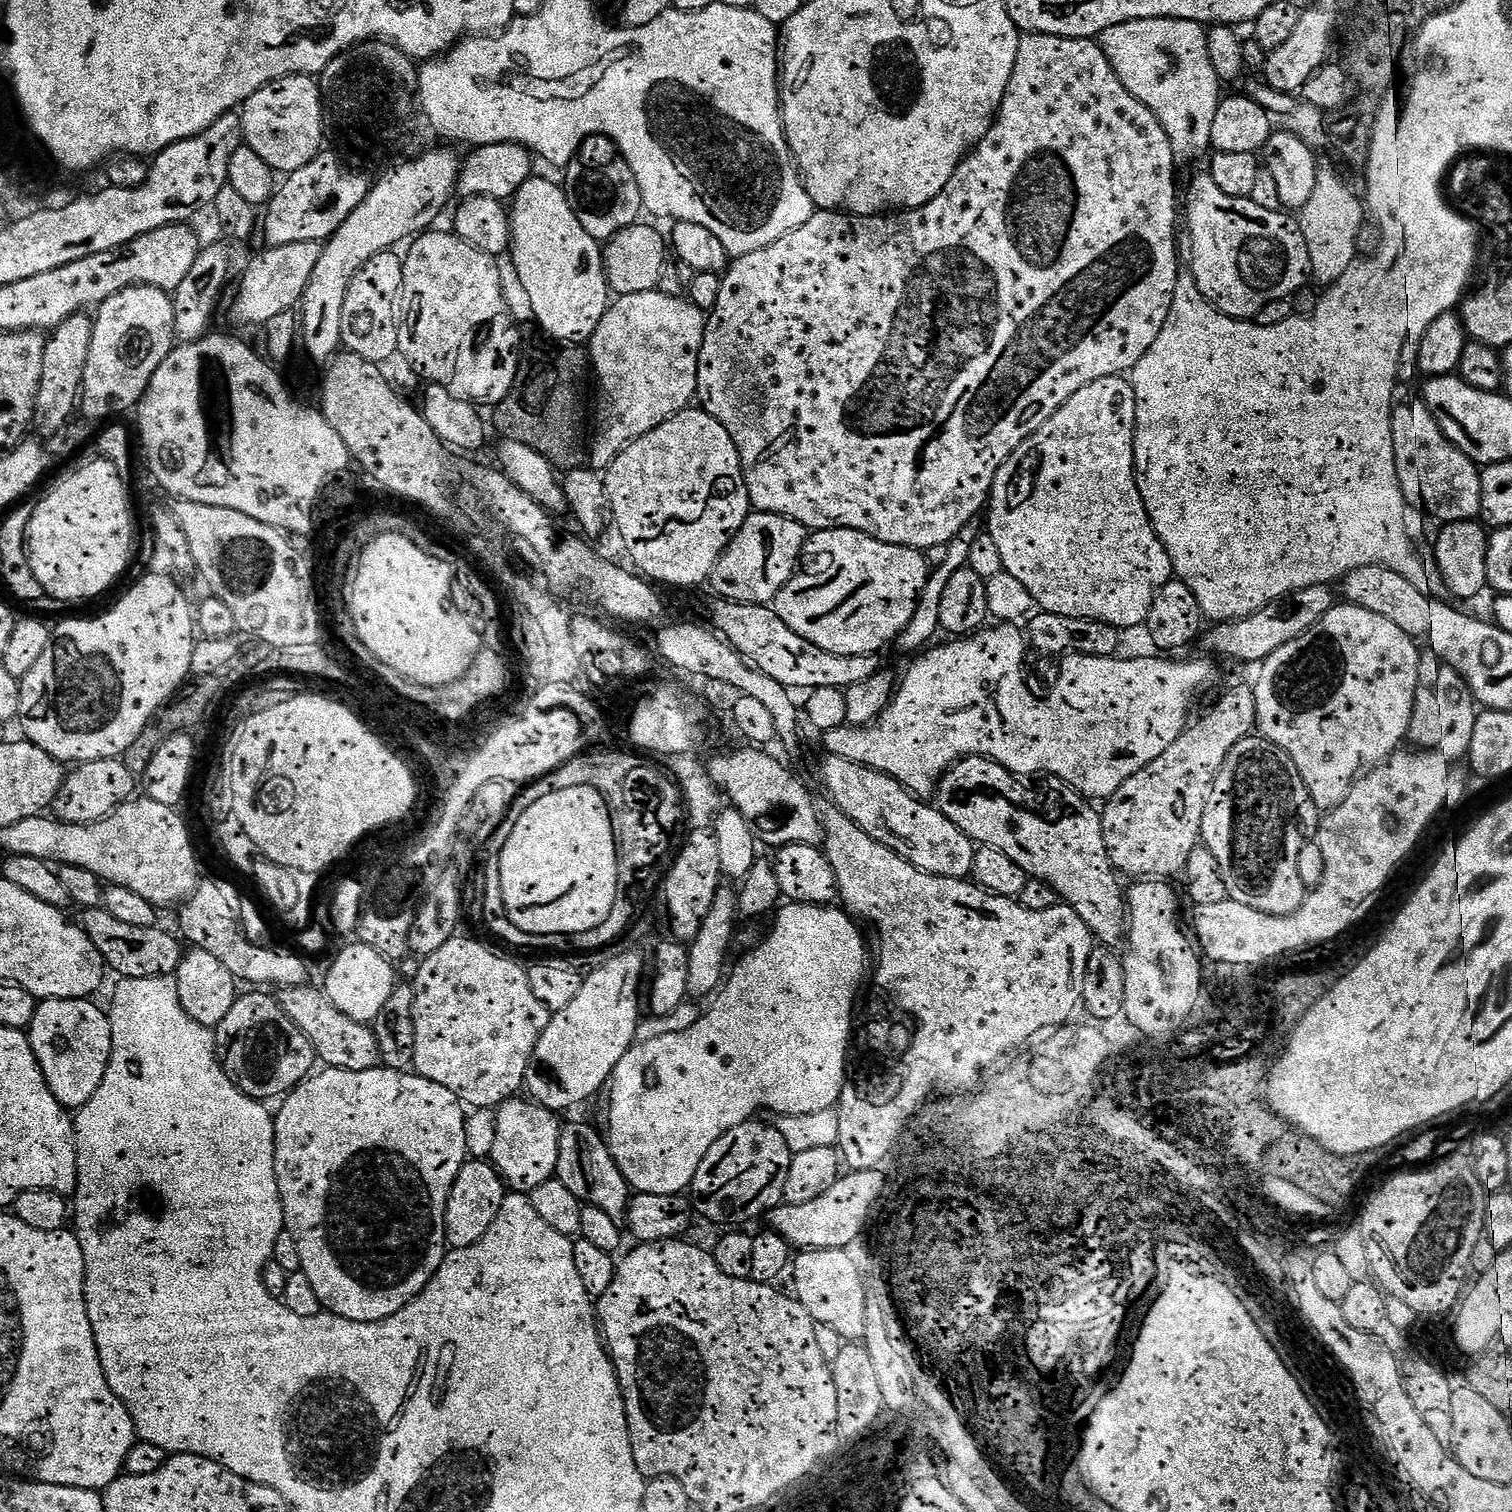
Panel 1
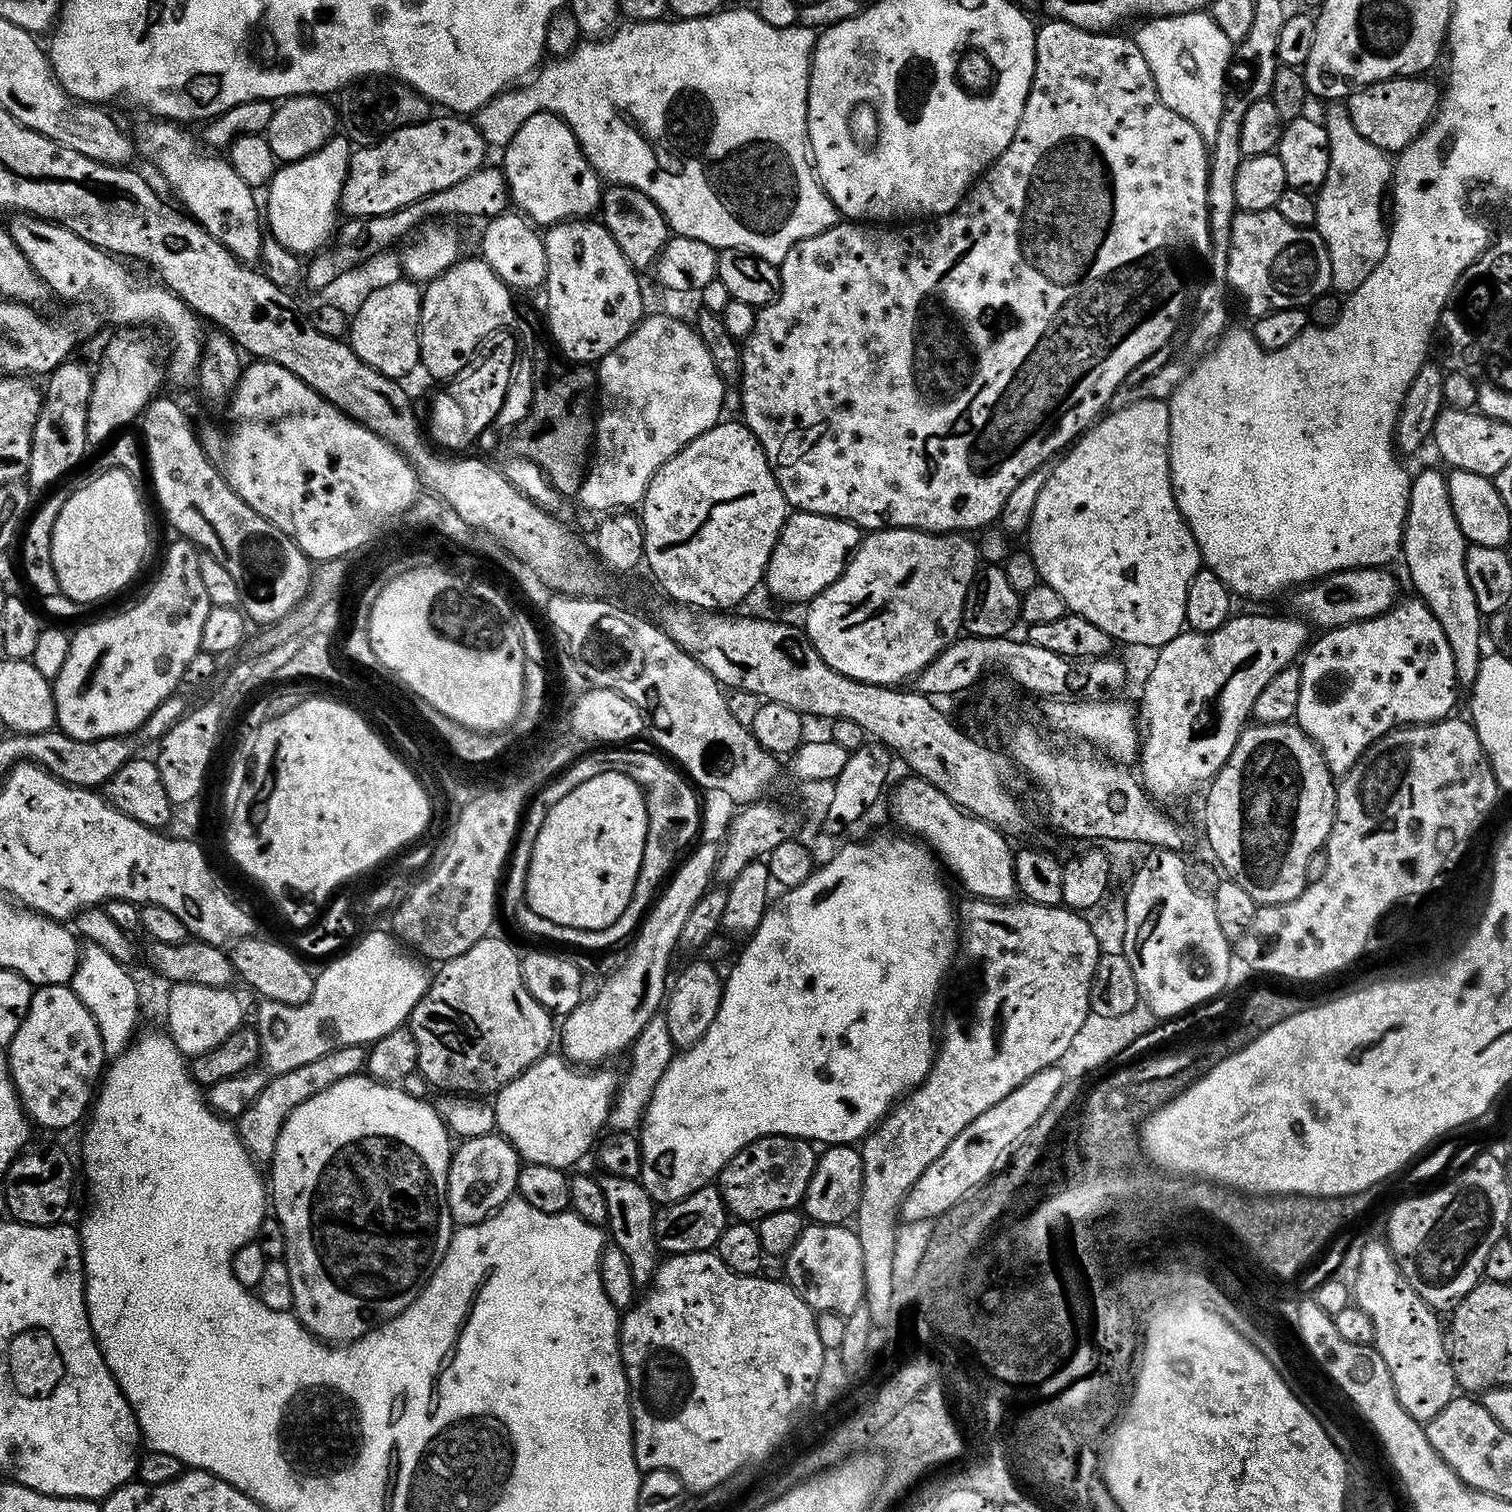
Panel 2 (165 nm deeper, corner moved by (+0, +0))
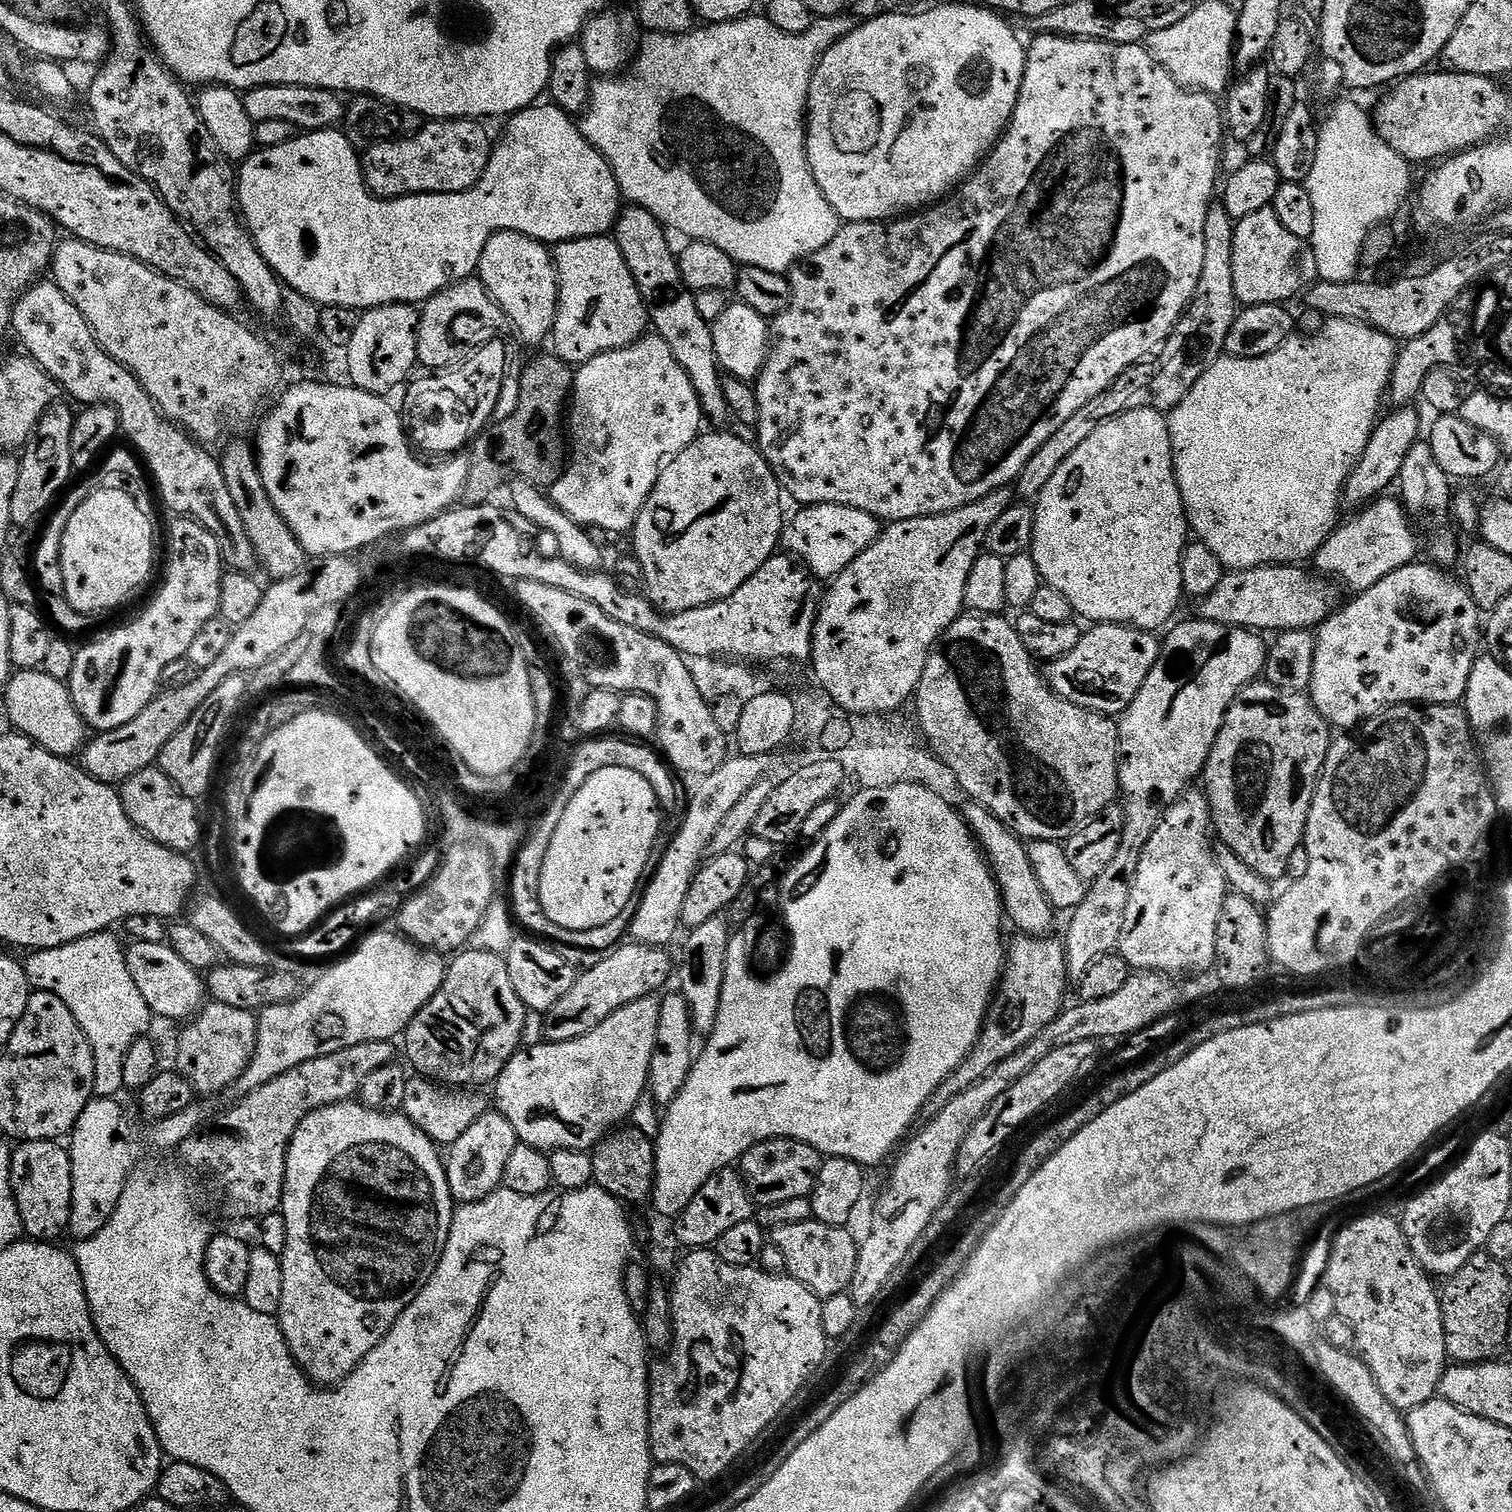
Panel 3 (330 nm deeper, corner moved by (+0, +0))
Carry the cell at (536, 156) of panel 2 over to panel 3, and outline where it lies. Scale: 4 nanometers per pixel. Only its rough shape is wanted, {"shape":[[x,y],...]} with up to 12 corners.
{"shape":[[524,108],[465,192],[373,196],[336,128],[253,151],[238,212],[317,306],[423,305],[486,242],[616,227],[606,158]]}

